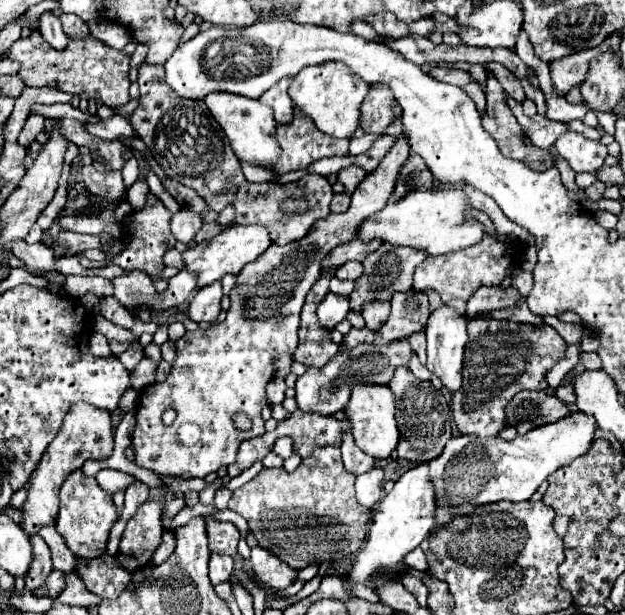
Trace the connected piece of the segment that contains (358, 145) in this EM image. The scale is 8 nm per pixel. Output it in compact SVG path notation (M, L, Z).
M365 133L361 139L353 137L351 145L349 145L349 155L361 155L361 153L365 153L373 145L375 139L377 139L377 135L371 135L371 133Z

